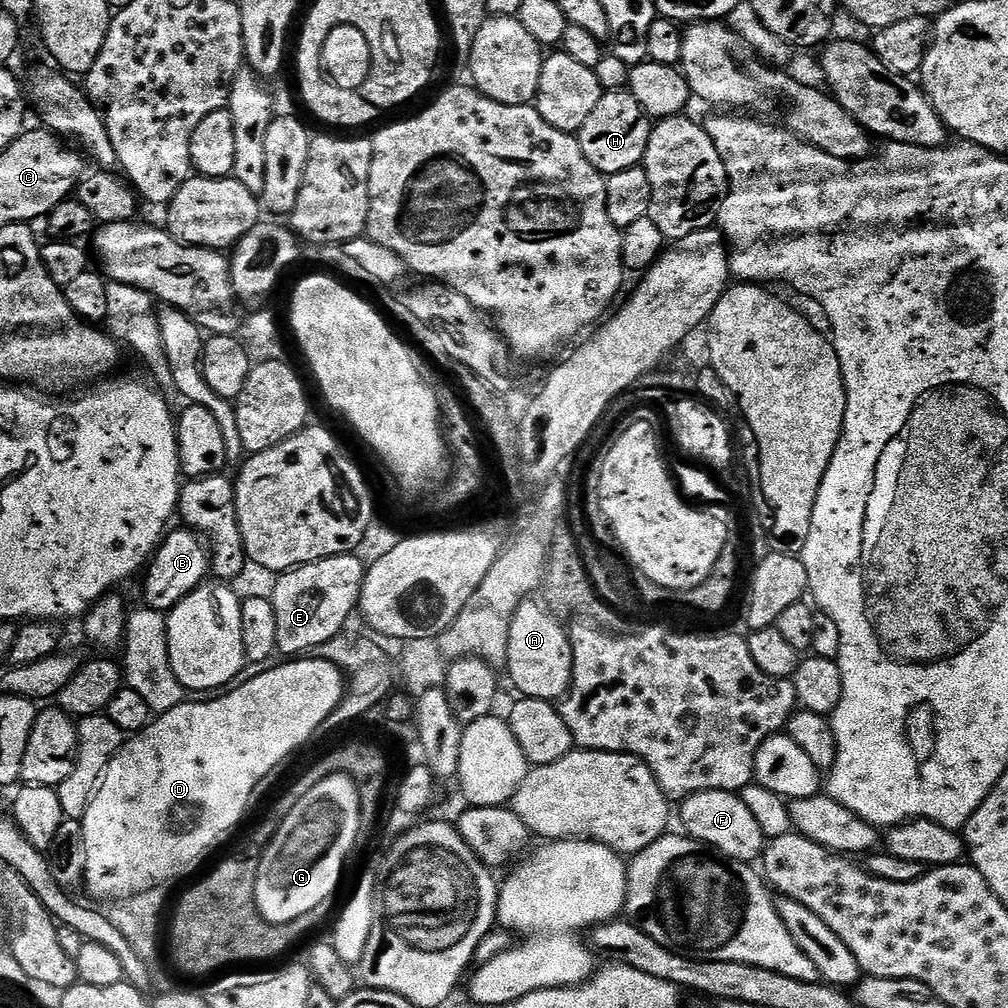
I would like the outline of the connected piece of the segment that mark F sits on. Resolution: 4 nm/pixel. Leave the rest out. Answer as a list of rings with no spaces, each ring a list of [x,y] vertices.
[[[718,790],[696,792],[693,796],[686,797],[679,808],[680,824],[684,827],[681,829],[692,839],[701,840],[703,844],[708,844],[735,860],[756,862],[763,857],[766,837],[758,827],[758,821],[751,816],[746,802],[742,802],[737,793]]]

